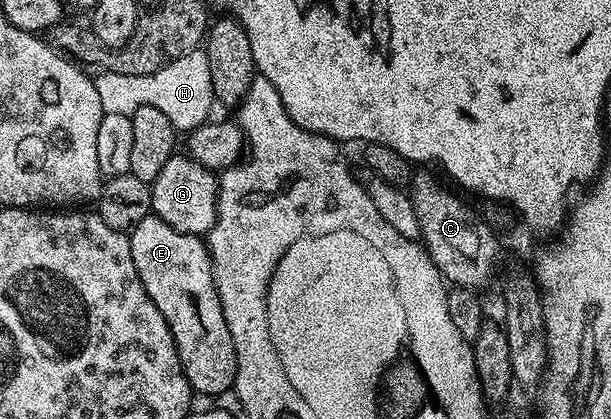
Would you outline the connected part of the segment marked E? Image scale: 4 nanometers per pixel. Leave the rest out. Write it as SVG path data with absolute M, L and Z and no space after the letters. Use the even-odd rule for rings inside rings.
M155 215L134 225L128 238L135 271L139 271L139 279L147 295L151 295L151 303L155 303L159 315L167 319L190 389L194 394L206 393L209 397L217 397L228 389L230 392L237 383L237 345L231 343L231 331L227 331L227 319L223 319L208 244L198 234L177 231Z

